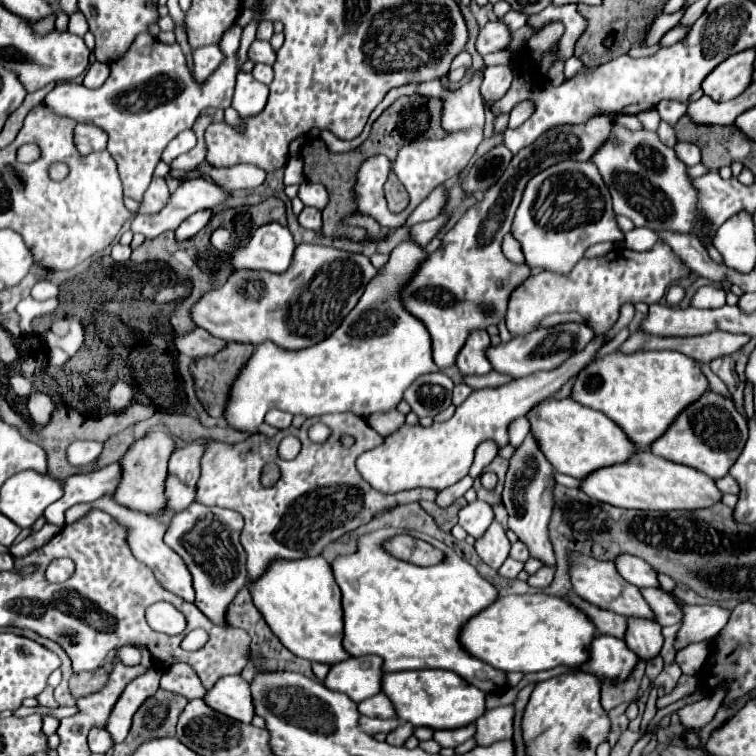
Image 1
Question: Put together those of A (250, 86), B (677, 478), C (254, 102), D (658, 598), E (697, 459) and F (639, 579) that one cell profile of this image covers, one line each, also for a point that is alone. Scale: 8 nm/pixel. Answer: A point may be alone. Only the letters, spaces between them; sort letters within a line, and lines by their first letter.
A C
B
D
E
F

